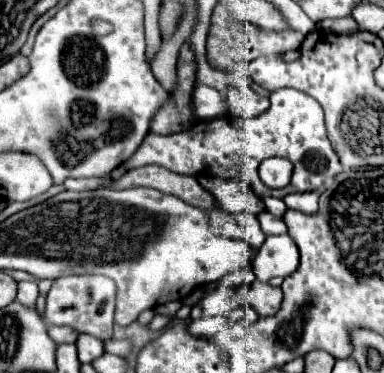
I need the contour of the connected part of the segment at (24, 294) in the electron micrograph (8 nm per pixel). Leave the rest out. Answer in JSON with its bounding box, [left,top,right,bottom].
[18,282,38,306]

